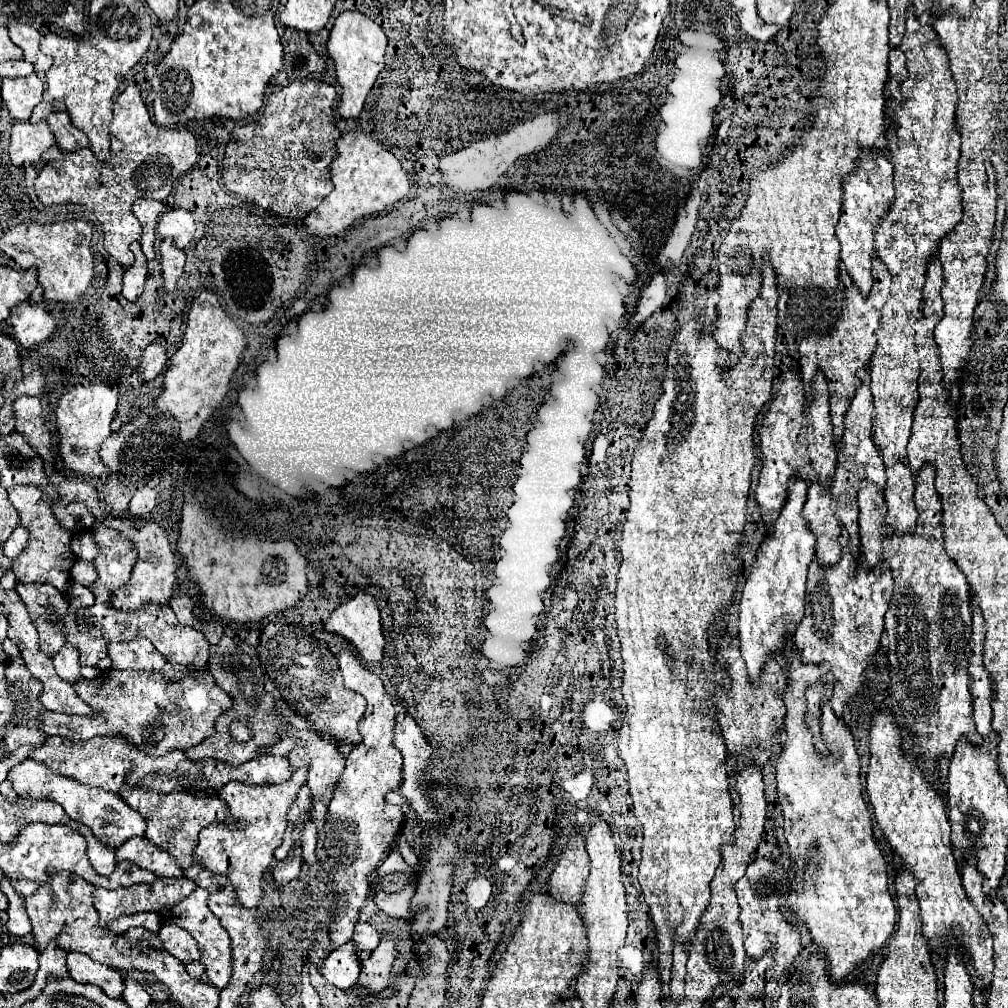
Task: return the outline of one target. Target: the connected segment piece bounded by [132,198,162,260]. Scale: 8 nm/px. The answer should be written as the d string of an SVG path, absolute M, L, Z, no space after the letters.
M140 198L140 200L136 200L132 204L132 212L140 220L140 224L142 224L142 238L140 238L142 252L144 252L144 256L148 260L154 260L156 258L156 254L154 254L156 224L158 224L158 218L162 214L162 202Z

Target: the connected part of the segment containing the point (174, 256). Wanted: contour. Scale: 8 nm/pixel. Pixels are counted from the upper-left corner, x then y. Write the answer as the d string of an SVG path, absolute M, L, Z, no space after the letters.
M166 238L160 246L160 266L162 266L162 276L164 276L164 288L168 292L176 288L176 280L182 274L184 260L186 260L184 252L172 244L172 238Z

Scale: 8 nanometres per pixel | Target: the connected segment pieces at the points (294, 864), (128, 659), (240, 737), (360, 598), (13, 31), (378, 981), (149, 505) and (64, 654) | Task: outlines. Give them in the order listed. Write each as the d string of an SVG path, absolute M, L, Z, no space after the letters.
M296 846L292 850L290 858L276 862L274 868L272 868L272 872L270 872L276 888L284 888L288 882L292 882L300 874L300 868L302 868L302 856L300 856L300 850Z
M146 638L108 644L108 658L114 670L156 670L166 676L166 682L176 682L186 674L186 668L168 664Z
M234 722L232 728L230 728L230 732L232 732L234 740L238 740L238 742L250 740L250 730L246 728L246 722Z
M356 594L338 606L342 636L350 642L364 660L380 662L386 646L382 638L382 616L370 594Z
M14 22L14 24L8 26L8 30L10 30L10 38L14 40L14 44L24 50L24 60L34 64L36 72L46 72L52 66L52 58L44 56L40 52L40 48L38 48L40 34L32 26Z
M384 936L378 948L366 960L362 960L360 974L366 974L366 976L360 976L358 988L364 986L368 992L374 992L374 994L384 990L390 982L390 970L392 970L394 956L396 956L396 938Z
M148 486L140 488L130 500L130 514L134 518L146 518L150 510L156 506L156 492Z
M70 644L62 646L62 650L58 654L52 656L52 662L54 662L54 668L56 668L56 674L74 684L78 678L80 678L80 662L78 662L78 650Z

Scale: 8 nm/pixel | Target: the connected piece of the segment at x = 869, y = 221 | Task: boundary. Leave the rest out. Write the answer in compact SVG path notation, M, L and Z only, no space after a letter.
M864 148L858 154L856 168L850 176L844 176L842 182L842 216L836 224L836 236L842 244L840 258L848 268L850 278L860 288L862 294L868 294L874 280L870 274L874 252L874 228L878 226L878 220L888 212L890 204L894 202L894 186L892 186L892 164L888 158L884 158L884 150L878 148Z

